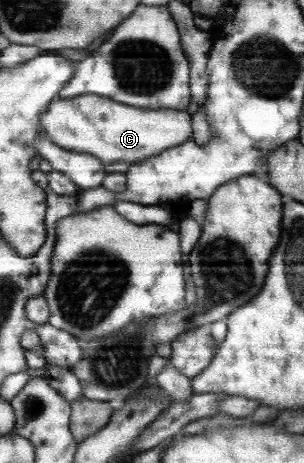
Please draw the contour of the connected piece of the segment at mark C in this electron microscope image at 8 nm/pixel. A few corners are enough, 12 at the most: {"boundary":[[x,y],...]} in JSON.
{"boundary":[[55,97],[38,129],[103,164],[193,137],[187,111]]}

